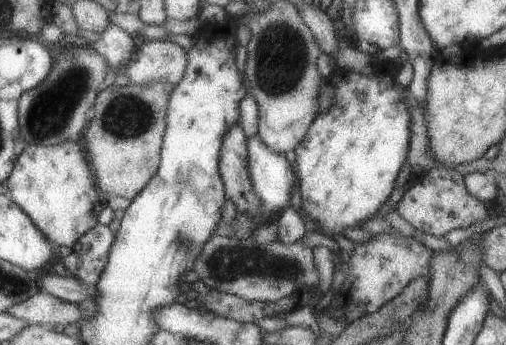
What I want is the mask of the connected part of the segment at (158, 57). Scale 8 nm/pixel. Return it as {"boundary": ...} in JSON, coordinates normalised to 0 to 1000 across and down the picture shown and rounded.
{"boundary":[[[291,116],[285,128],[275,125],[263,174],[243,212],[249,212],[261,243],[302,243],[306,235],[328,232],[346,249],[360,229],[370,183],[368,139],[336,116]]]}

